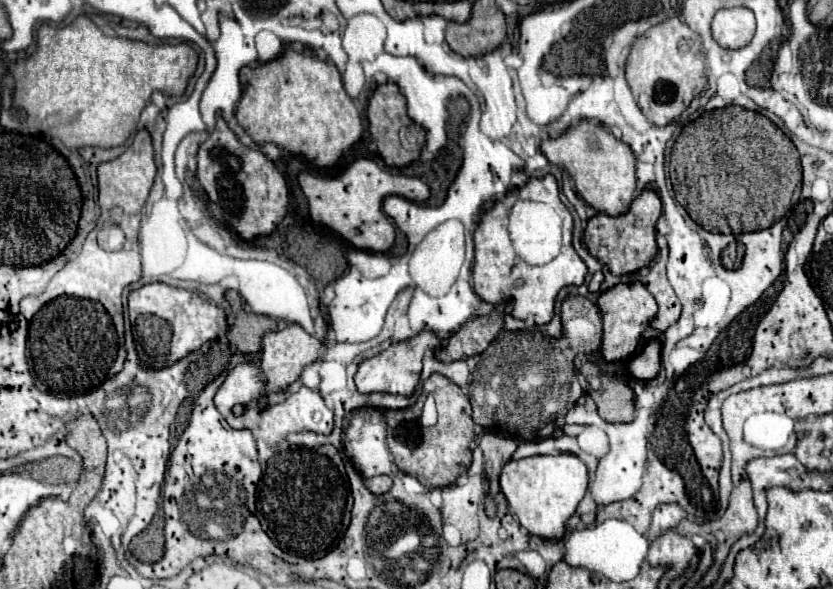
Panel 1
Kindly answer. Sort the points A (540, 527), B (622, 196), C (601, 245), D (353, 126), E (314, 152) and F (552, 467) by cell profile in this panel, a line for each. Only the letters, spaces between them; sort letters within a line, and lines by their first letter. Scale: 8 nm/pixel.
A F
B
C
D E

